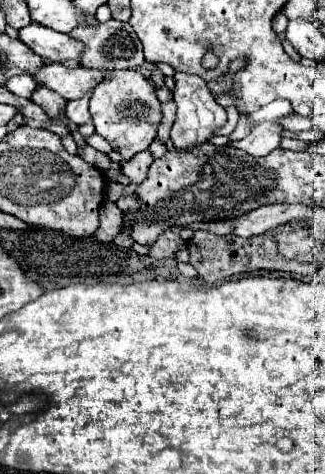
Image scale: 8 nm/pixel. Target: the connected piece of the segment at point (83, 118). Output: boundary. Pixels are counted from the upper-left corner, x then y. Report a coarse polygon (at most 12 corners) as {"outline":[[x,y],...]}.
{"outline":[[89,99],[67,101],[67,117],[75,125],[91,121]]}

